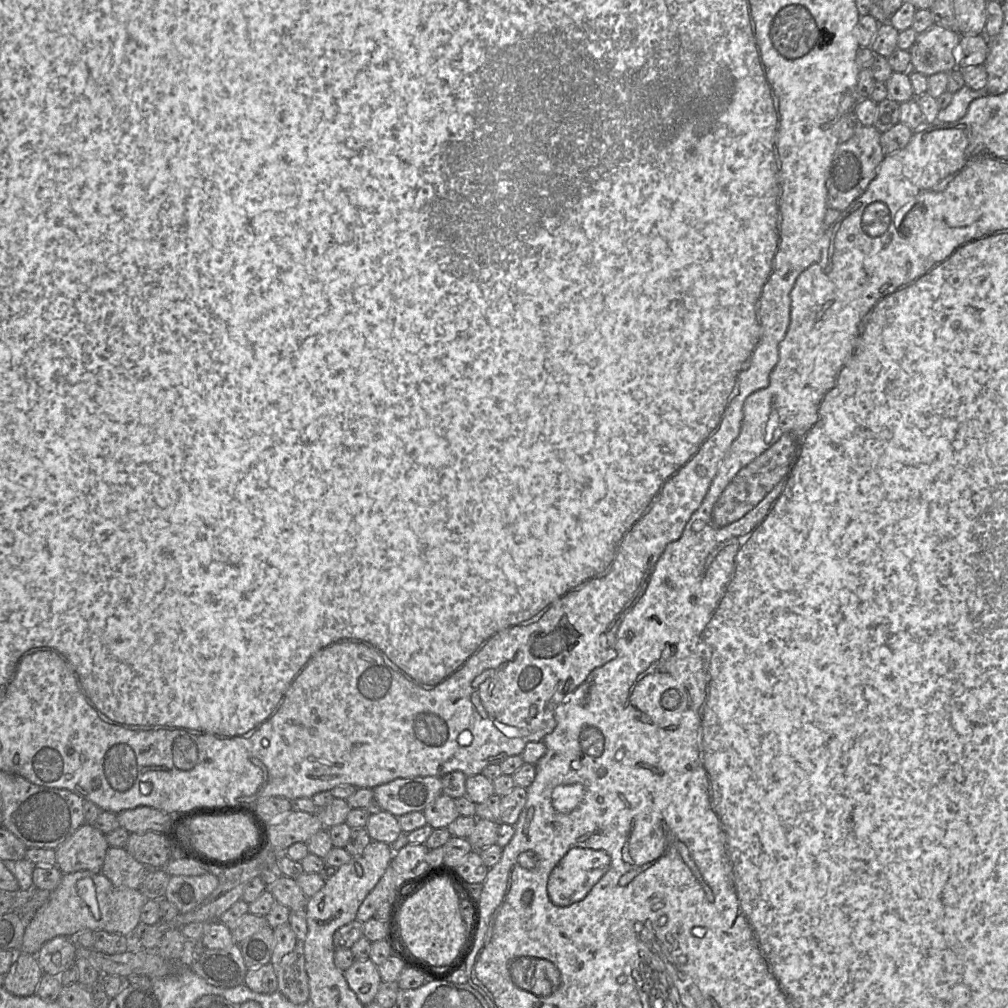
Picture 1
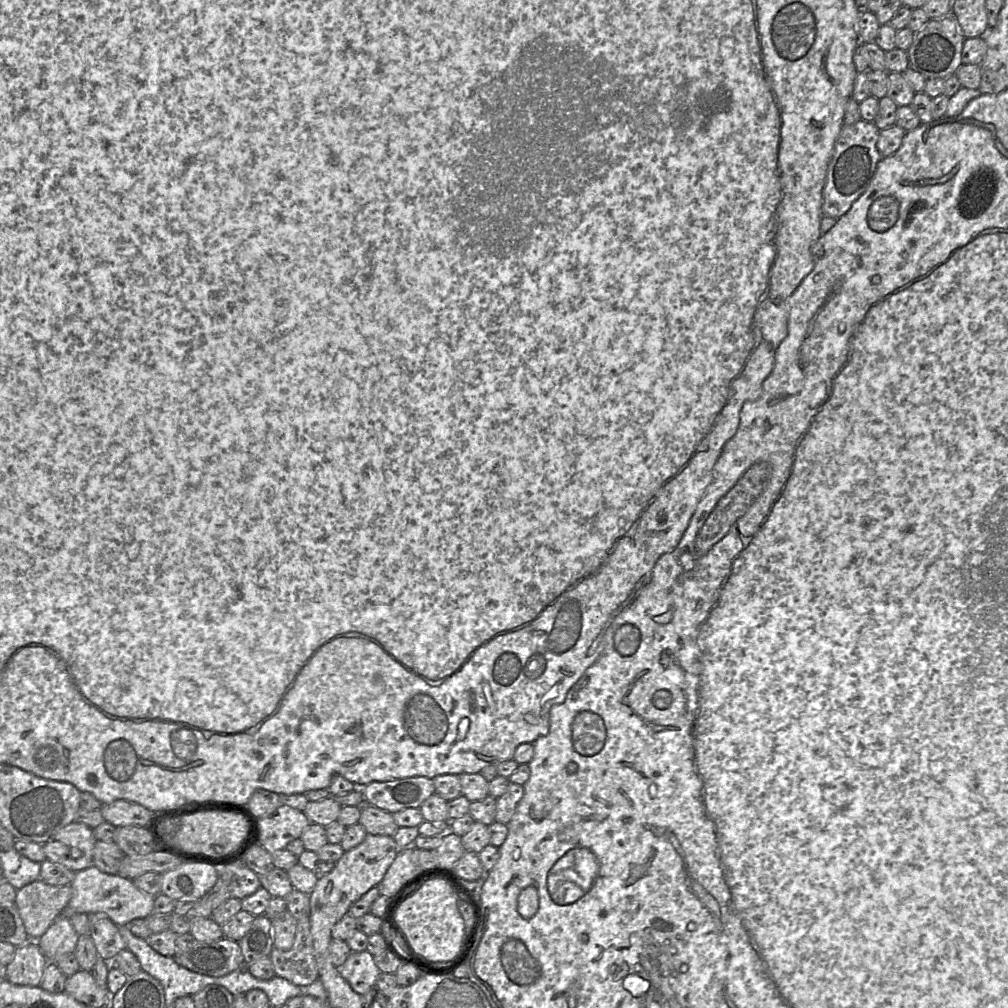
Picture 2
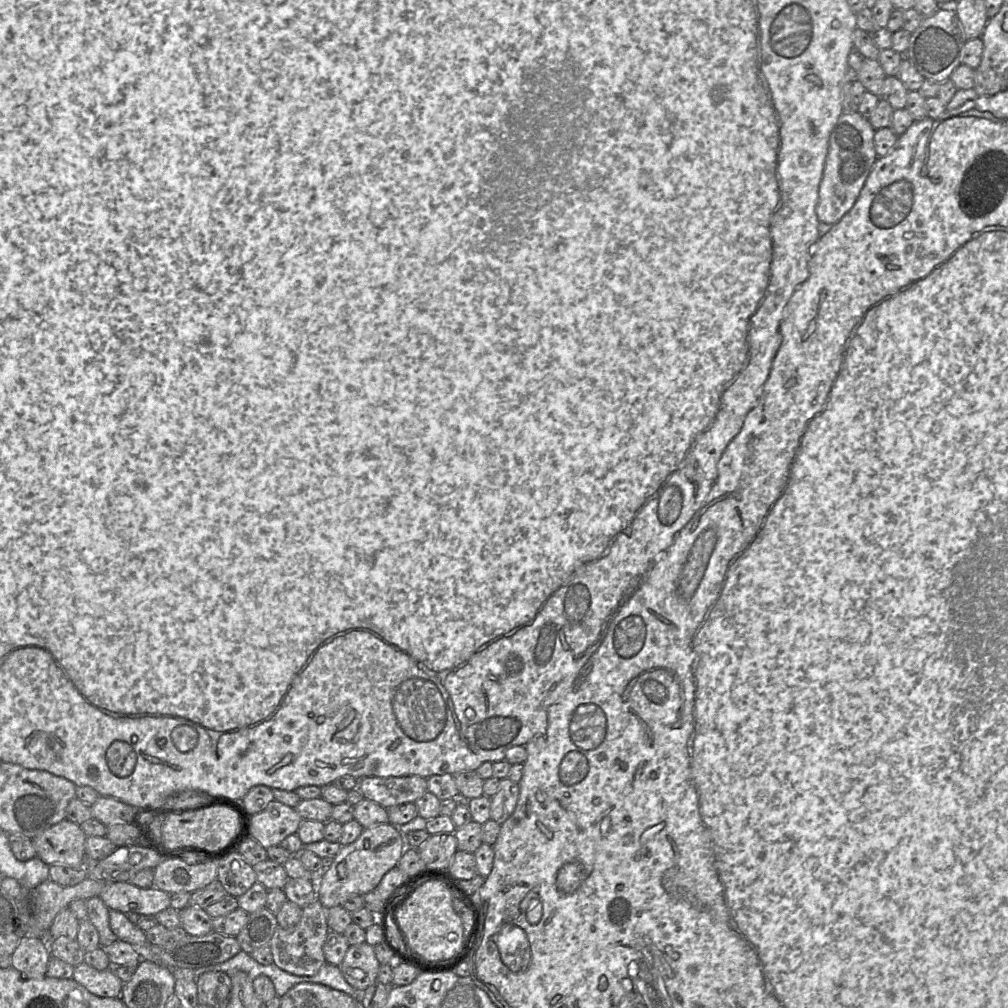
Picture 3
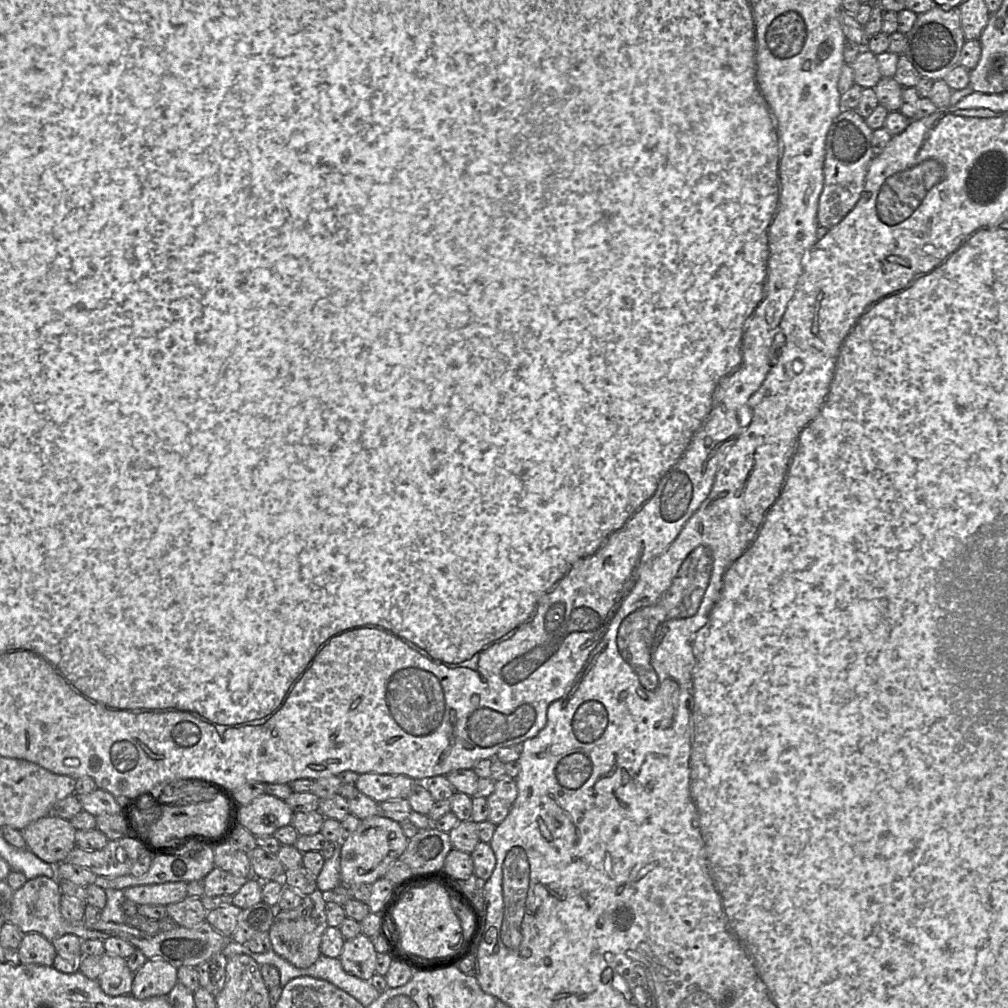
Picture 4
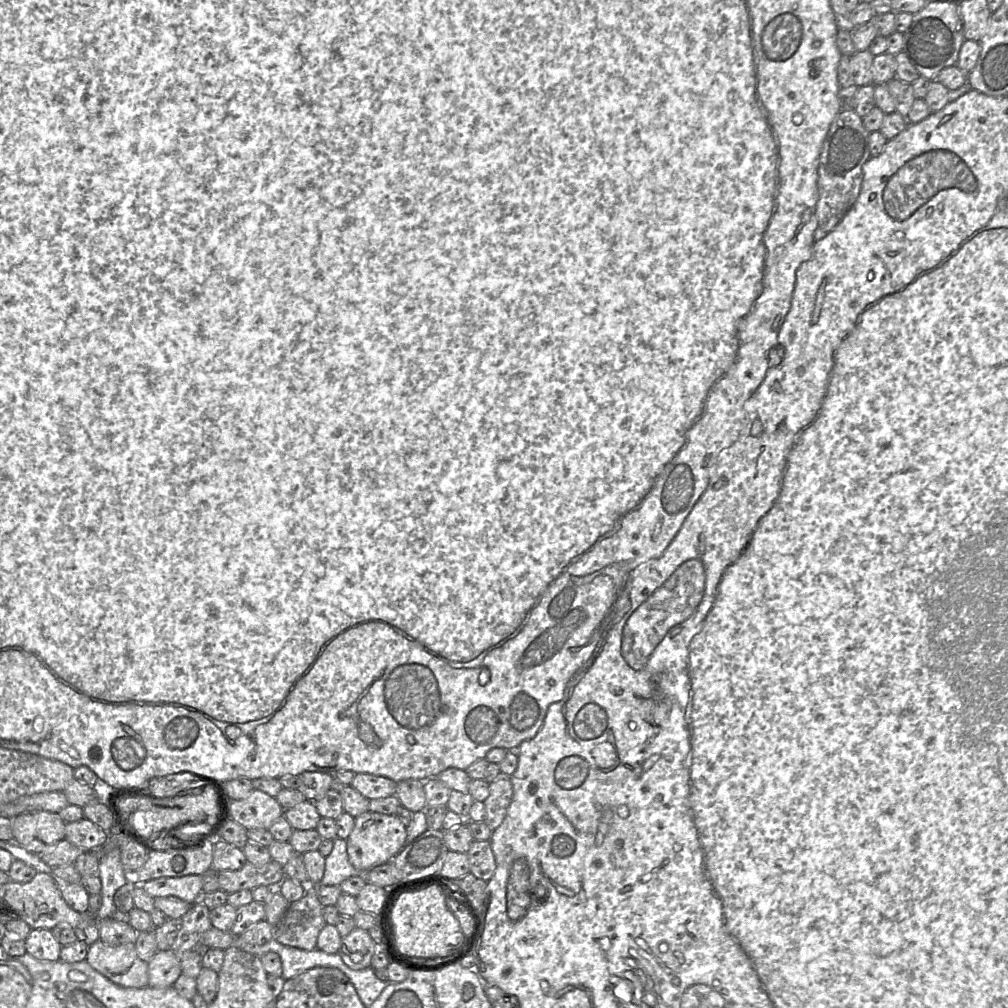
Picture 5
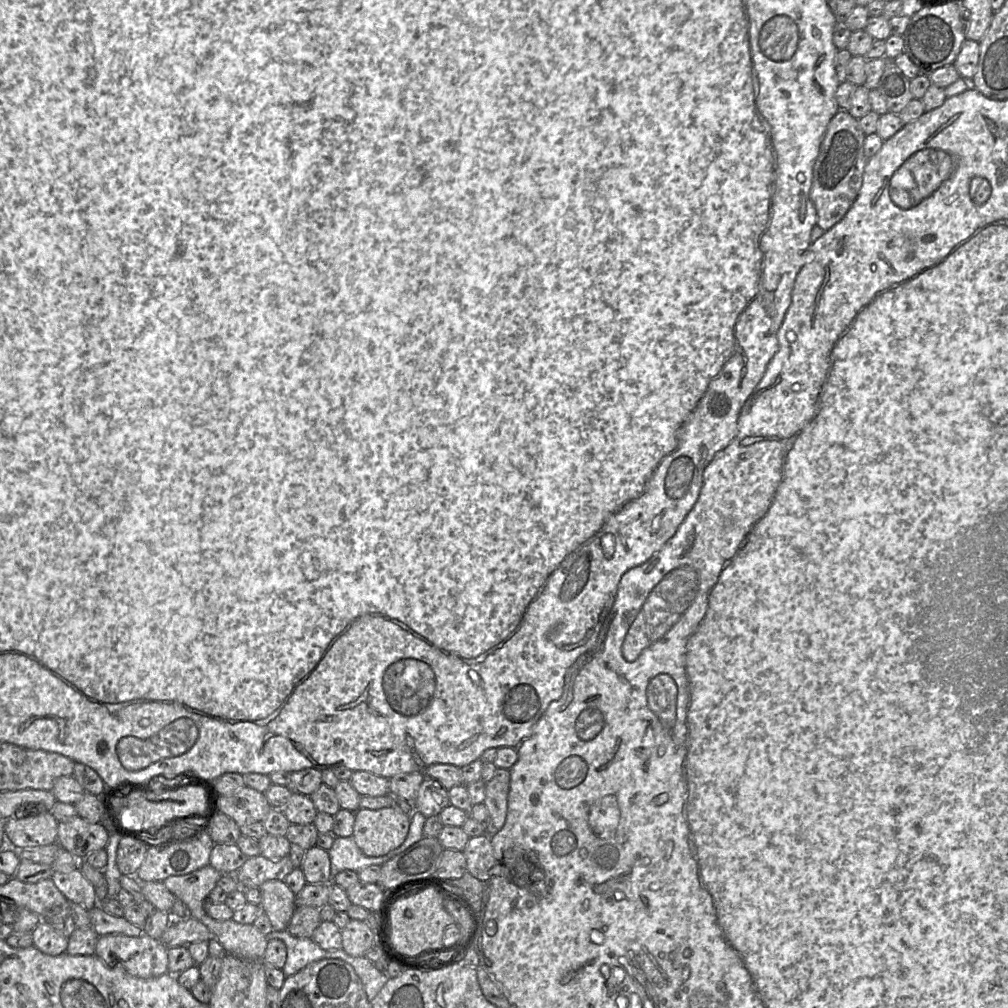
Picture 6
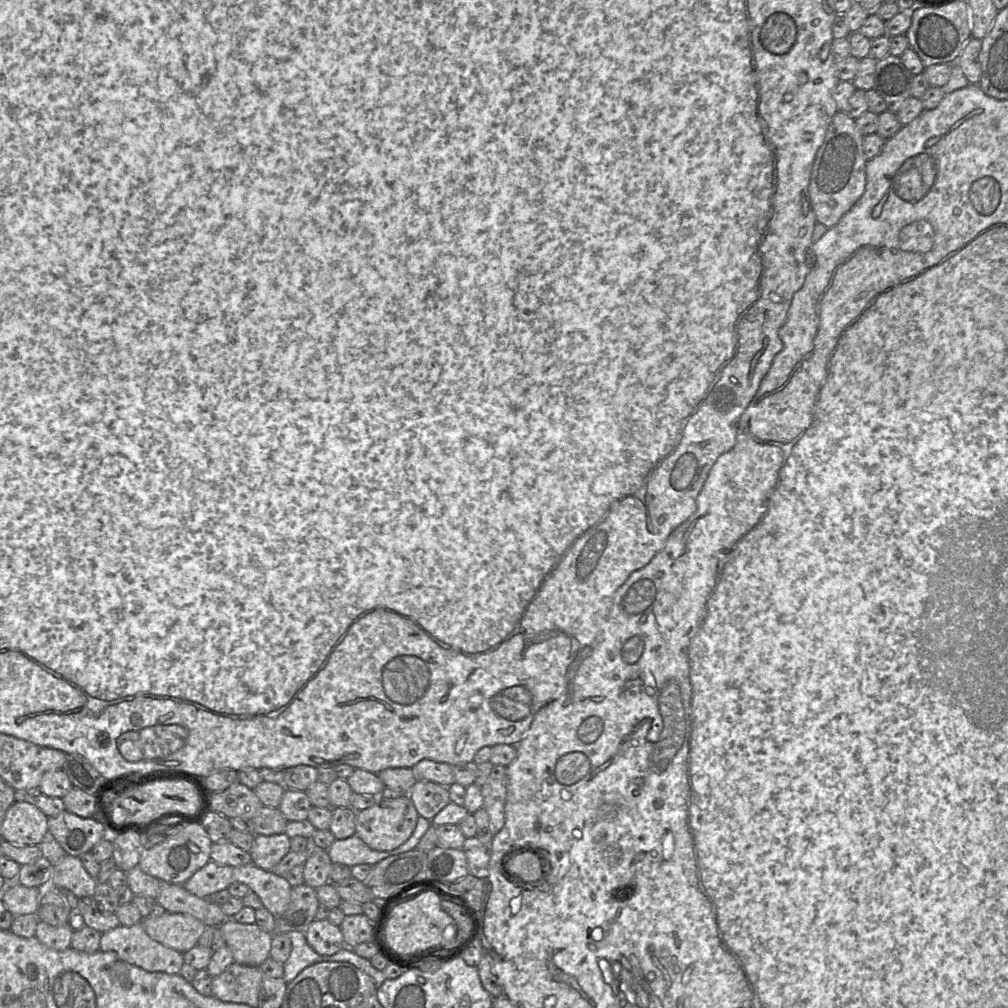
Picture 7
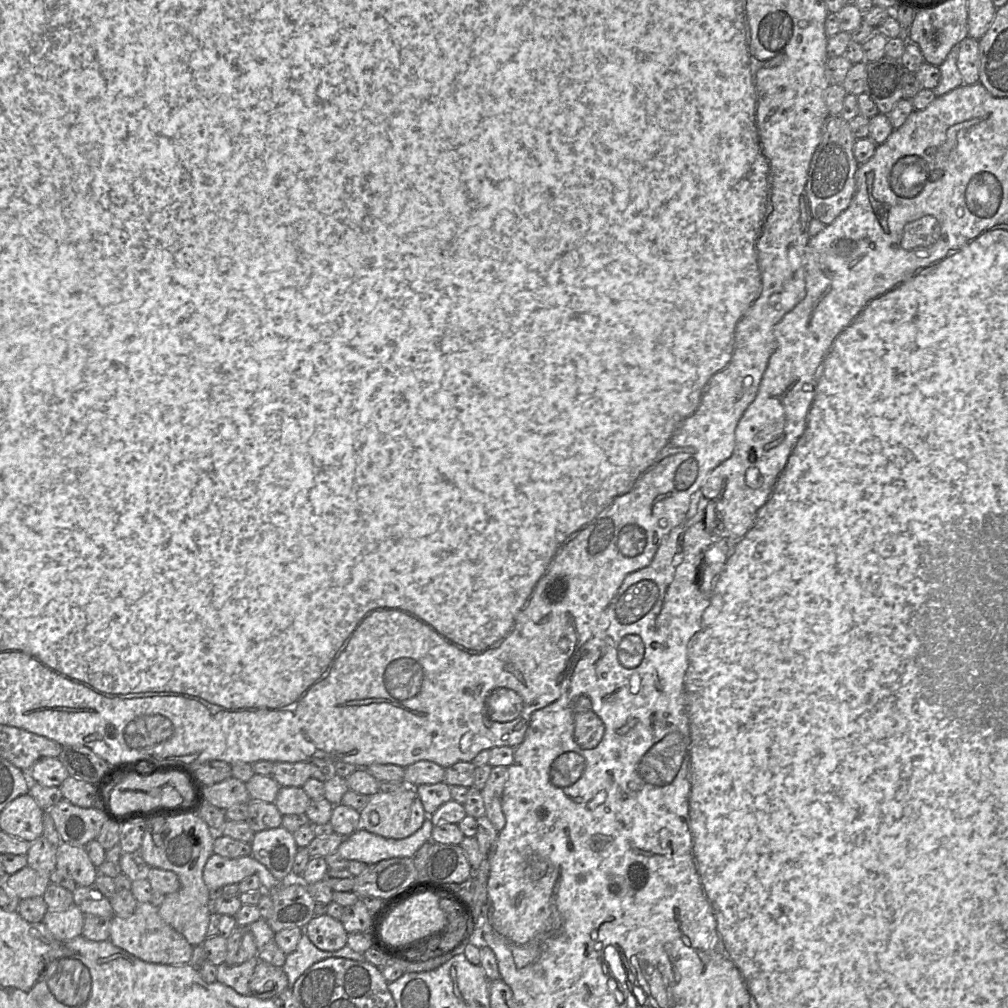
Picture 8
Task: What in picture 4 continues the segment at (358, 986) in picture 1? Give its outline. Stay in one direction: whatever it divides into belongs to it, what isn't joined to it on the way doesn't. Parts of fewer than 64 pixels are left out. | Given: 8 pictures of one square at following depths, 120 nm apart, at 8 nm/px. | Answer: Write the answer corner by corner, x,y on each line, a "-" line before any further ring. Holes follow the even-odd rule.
362,933
345,941
339,960
346,973
361,980
370,981
376,974
377,952

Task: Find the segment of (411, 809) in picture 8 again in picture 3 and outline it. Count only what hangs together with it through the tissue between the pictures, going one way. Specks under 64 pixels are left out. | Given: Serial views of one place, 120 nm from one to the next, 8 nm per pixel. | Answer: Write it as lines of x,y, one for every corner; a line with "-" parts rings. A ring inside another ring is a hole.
387,823
364,829
356,841
341,847
330,868
315,875
317,900
325,909
330,909
342,906
350,896
364,896
375,891
382,878
397,867
406,848
406,838
399,827

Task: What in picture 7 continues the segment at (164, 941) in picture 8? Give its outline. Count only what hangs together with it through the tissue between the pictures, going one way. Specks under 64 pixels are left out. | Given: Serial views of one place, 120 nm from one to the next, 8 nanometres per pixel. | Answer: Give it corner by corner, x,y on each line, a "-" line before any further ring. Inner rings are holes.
142,921
133,926
118,925
105,931
100,939
101,951
114,951
122,960
147,971
162,971
169,974
179,974
184,965
183,953
166,947
152,939
145,931

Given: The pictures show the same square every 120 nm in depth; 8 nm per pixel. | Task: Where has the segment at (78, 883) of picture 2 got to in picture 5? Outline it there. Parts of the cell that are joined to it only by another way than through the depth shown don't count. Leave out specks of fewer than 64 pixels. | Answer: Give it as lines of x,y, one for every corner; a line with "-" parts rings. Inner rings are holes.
186,875
181,877
160,877
142,884
144,891
152,896
178,897
190,904
202,897
203,875

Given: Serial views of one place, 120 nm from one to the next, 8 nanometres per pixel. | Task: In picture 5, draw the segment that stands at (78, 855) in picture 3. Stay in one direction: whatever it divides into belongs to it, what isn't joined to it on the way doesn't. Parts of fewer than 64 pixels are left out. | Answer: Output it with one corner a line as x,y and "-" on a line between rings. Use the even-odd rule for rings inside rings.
48,811
26,812
11,820
14,841
34,854
65,839
65,826
59,813

